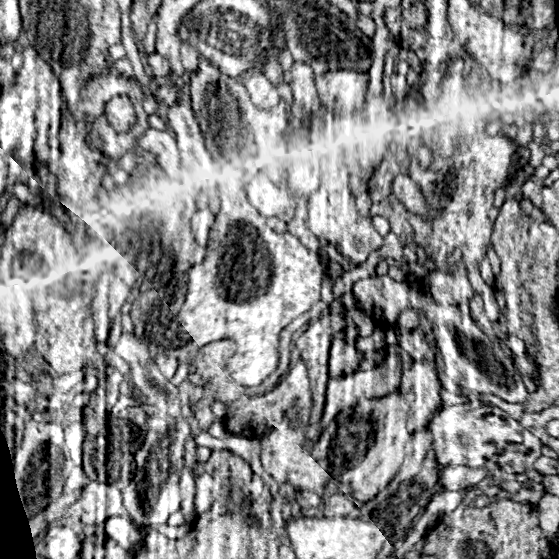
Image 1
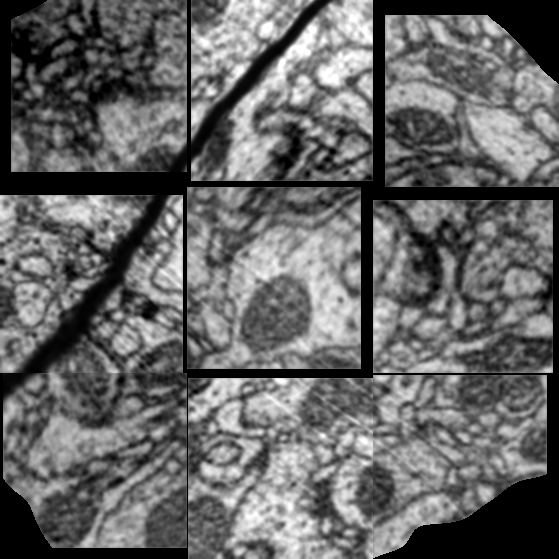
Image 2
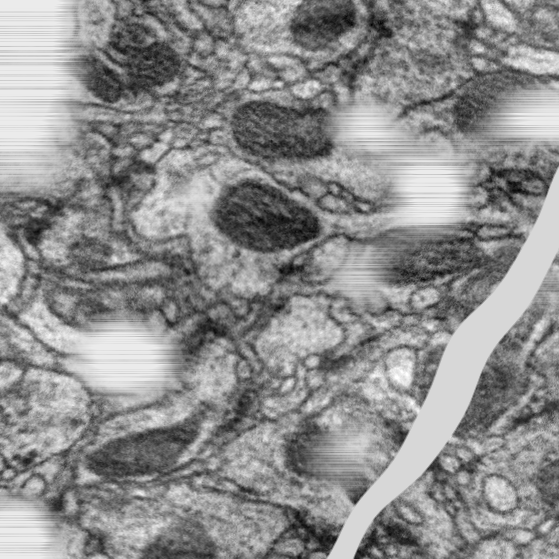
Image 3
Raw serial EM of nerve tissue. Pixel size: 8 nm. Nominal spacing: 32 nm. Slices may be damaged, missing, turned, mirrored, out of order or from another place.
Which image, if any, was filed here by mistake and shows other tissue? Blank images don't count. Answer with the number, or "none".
none

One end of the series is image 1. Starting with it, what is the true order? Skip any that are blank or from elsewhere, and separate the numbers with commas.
1, 2, 3

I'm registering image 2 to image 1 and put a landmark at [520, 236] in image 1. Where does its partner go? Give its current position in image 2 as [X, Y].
[177, 55]

